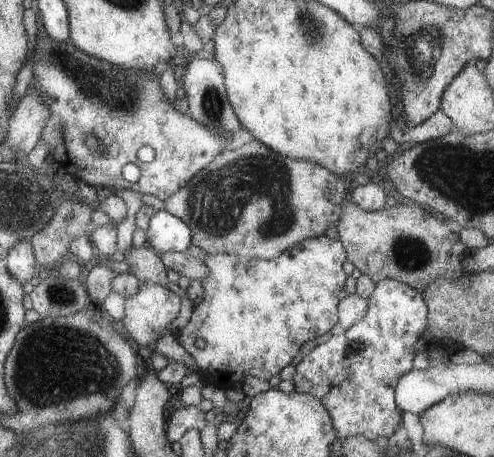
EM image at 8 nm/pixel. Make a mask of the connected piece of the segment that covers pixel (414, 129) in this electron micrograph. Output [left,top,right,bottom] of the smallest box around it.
[401,108,452,146]

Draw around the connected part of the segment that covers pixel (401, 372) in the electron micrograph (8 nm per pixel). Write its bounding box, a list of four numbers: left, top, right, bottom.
[292,279,428,441]

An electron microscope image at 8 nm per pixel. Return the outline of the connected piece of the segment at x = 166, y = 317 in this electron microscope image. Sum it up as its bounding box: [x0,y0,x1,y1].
[121,282,185,351]

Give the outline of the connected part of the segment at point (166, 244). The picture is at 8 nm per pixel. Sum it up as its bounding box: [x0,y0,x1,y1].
[144,209,192,254]

